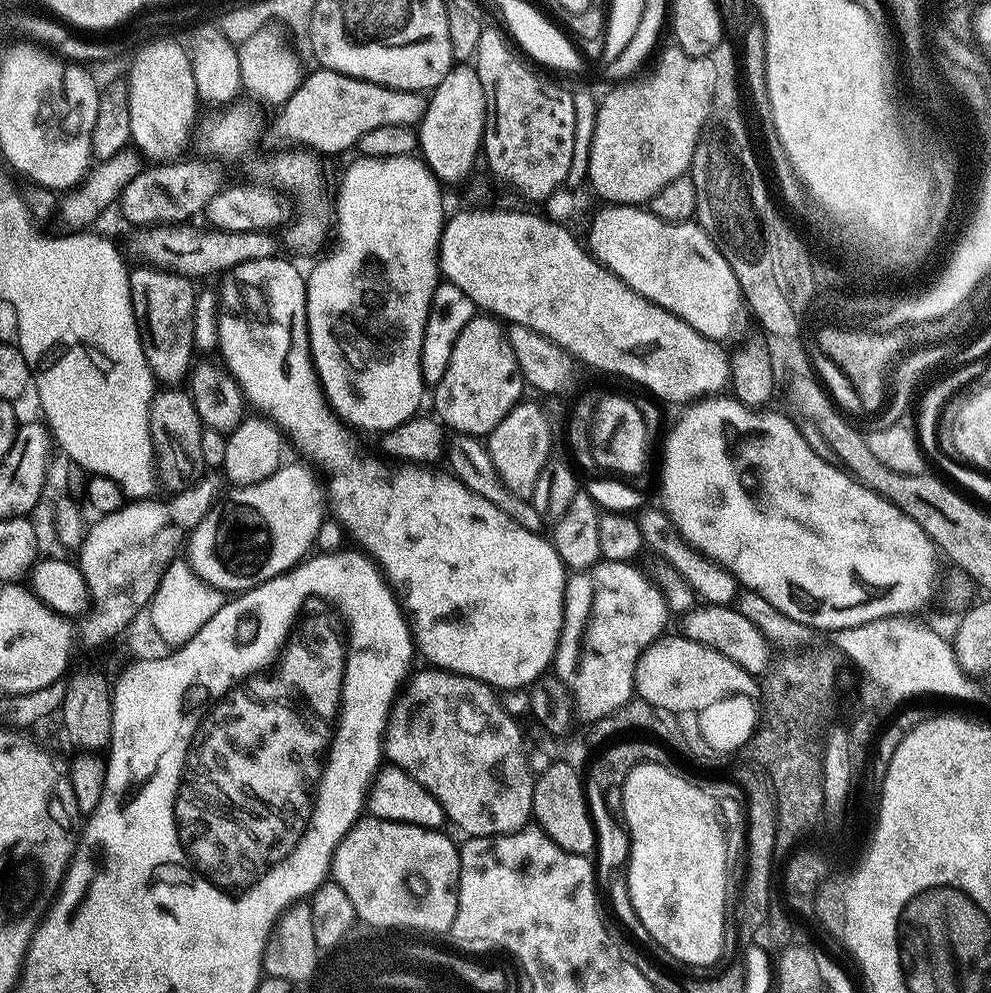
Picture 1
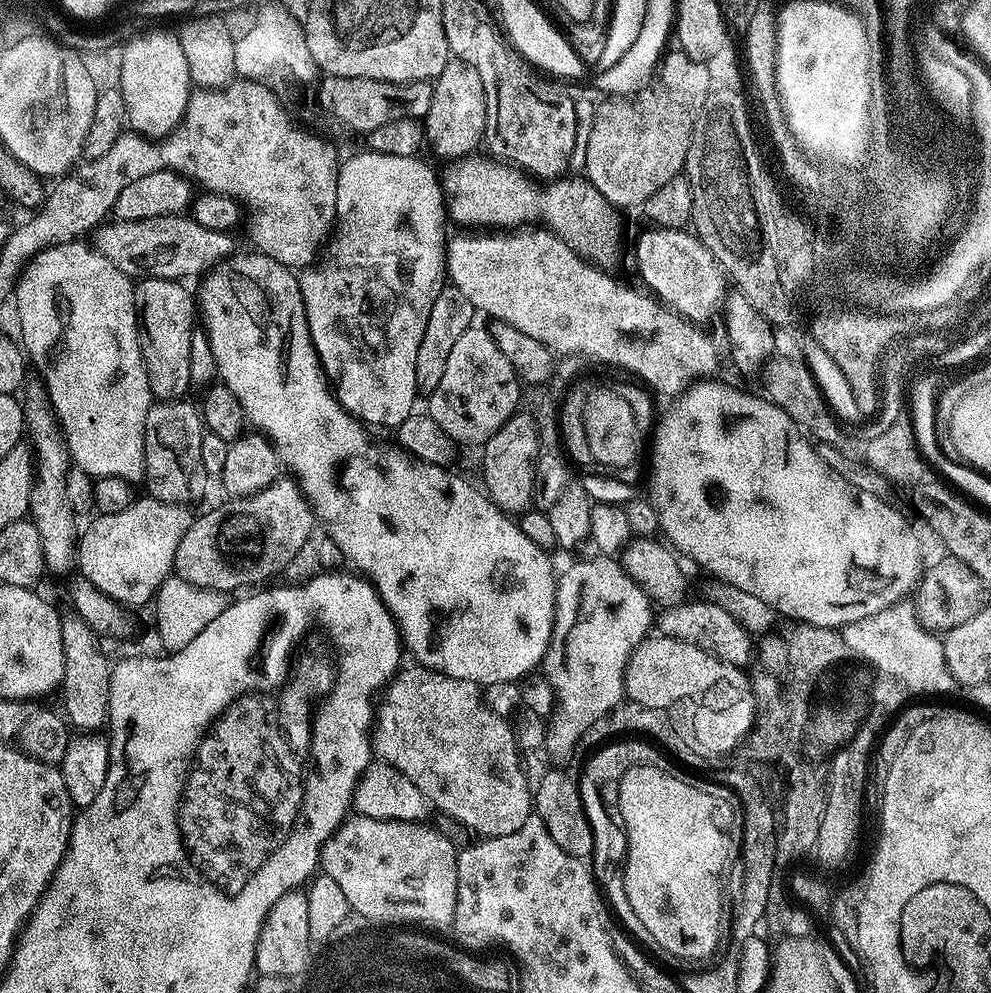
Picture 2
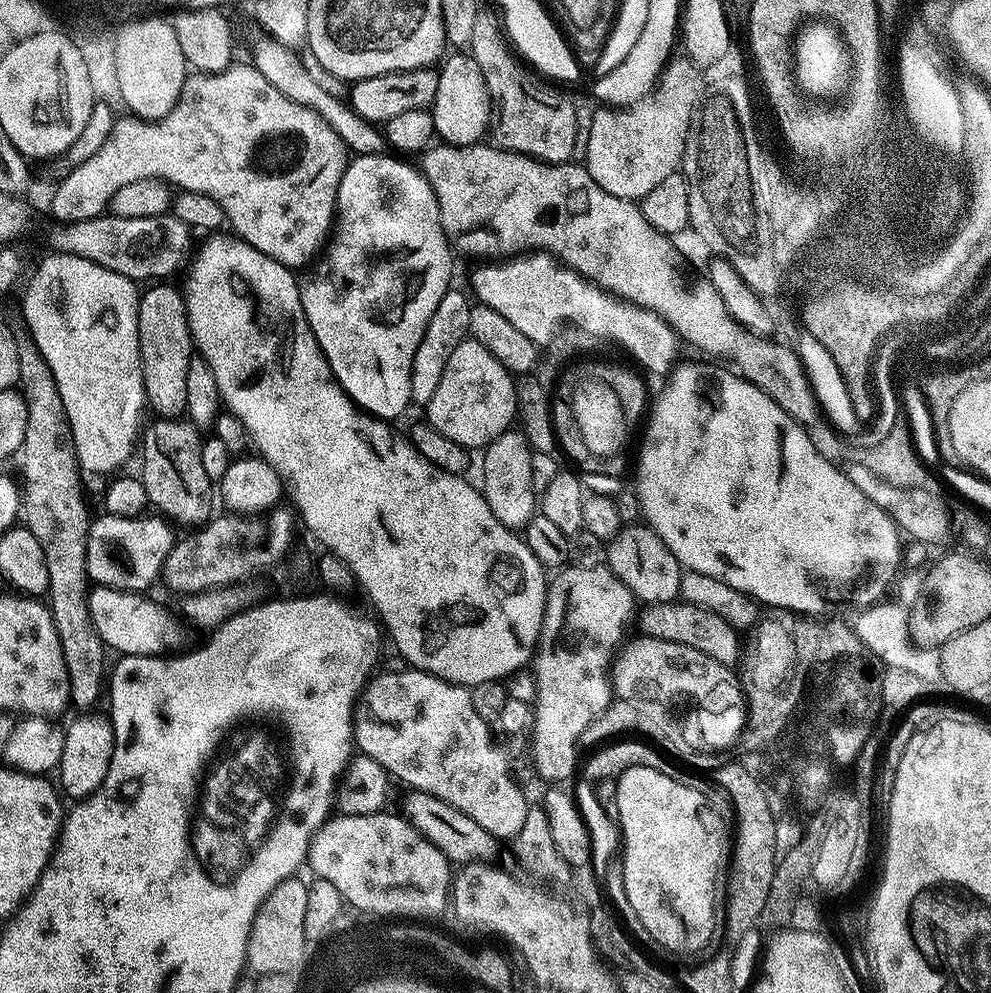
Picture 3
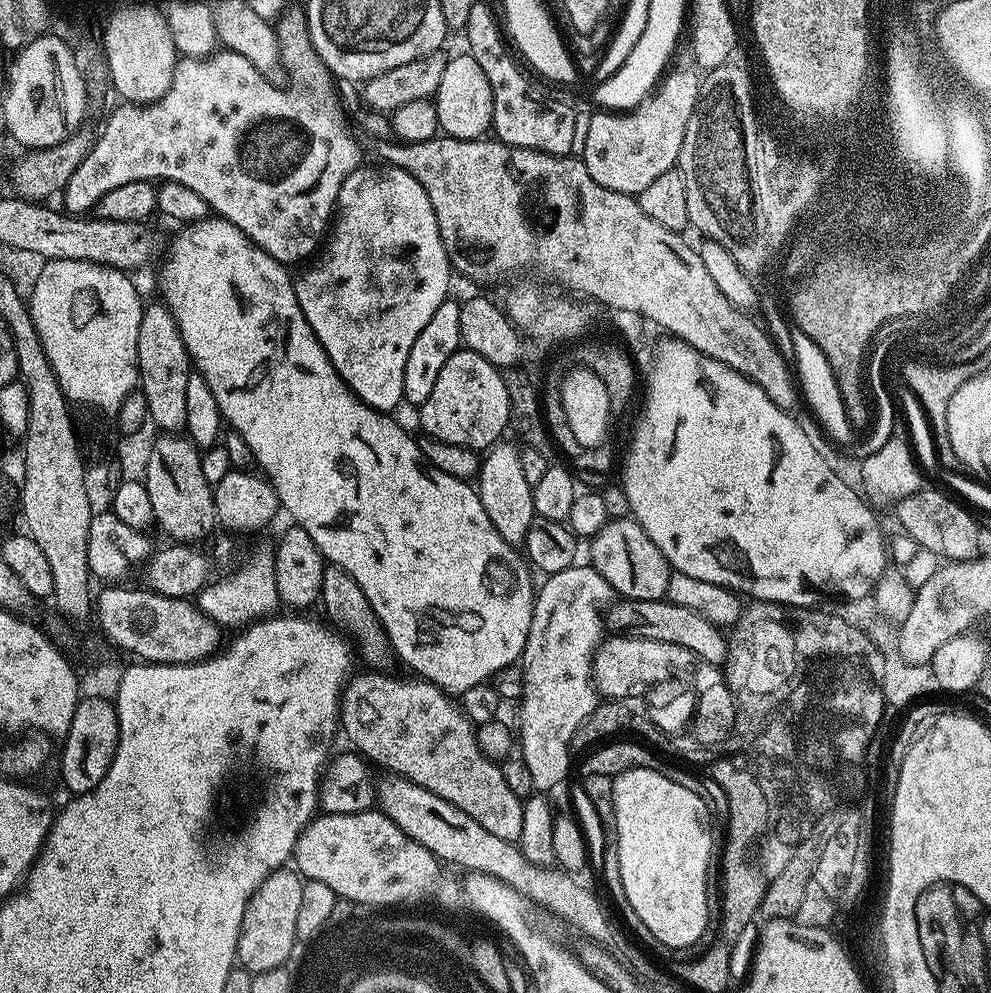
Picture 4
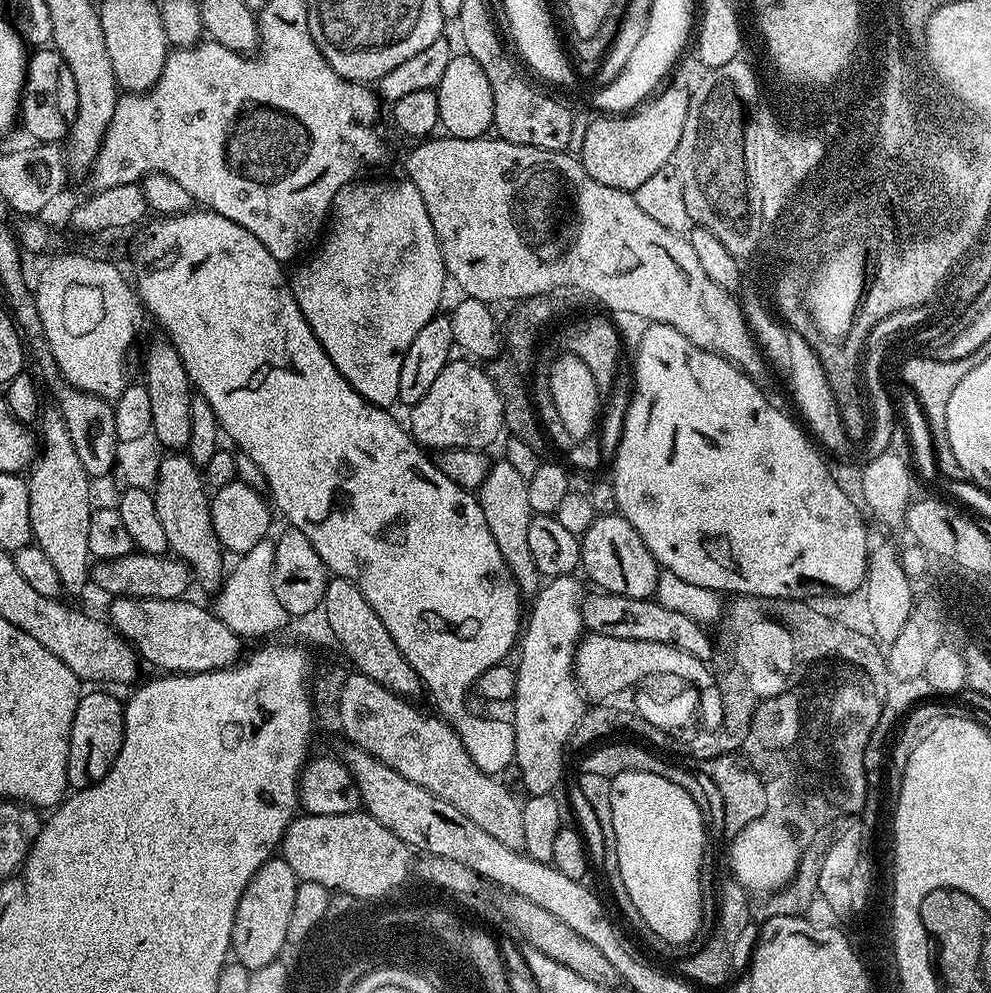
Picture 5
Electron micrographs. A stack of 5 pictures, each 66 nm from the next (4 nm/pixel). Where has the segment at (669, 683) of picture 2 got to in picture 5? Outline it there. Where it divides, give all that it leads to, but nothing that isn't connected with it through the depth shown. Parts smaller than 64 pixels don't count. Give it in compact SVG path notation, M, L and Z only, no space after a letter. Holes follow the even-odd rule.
M595 634L585 635L581 639L574 667L581 692L592 702L604 702L609 699L607 696L616 696L619 692L627 693L628 687L637 676L648 675L649 672L680 673L701 687L714 679L709 665L694 658L694 654L686 654L686 650L666 646L662 642L638 642L630 638L610 638Z

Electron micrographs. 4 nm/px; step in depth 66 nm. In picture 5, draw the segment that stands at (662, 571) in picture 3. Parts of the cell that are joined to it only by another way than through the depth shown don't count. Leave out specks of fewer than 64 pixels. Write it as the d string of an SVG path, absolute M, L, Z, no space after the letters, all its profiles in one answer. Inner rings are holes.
M619 514L597 515L596 521L585 530L580 540L580 564L597 584L597 589L643 600L655 593L662 571L646 542L642 542L642 534L638 534L626 517Z

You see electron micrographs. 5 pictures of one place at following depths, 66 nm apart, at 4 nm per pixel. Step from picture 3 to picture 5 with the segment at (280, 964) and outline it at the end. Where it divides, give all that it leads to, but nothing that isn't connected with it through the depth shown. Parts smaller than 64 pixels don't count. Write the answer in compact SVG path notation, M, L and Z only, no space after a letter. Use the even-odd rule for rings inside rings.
M273 858L259 868L246 886L234 914L232 947L235 959L246 969L255 970L281 959L280 951L289 943L290 913L298 877L282 858Z

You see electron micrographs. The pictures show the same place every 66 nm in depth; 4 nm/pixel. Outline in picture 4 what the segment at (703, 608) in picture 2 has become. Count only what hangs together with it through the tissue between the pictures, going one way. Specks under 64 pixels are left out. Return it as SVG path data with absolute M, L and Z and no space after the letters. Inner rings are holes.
M668 599L663 600L625 600L615 605L616 613L610 616L617 633L654 638L654 642L674 642L674 646L686 646L700 660L722 666L728 657L728 636L725 629L707 620L694 610L686 610L686 606L672 604Z

